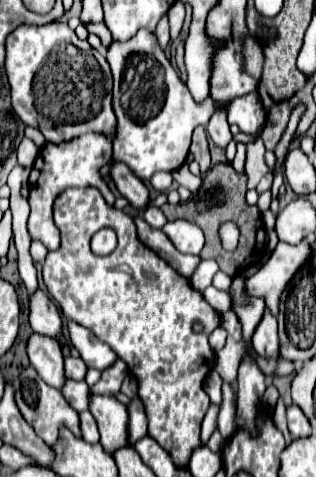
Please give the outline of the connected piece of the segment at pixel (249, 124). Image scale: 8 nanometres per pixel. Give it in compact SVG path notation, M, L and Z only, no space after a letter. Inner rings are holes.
M255 91L233 99L225 107L225 113L227 113L227 121L231 125L237 125L247 135L257 135L265 123L265 111Z

